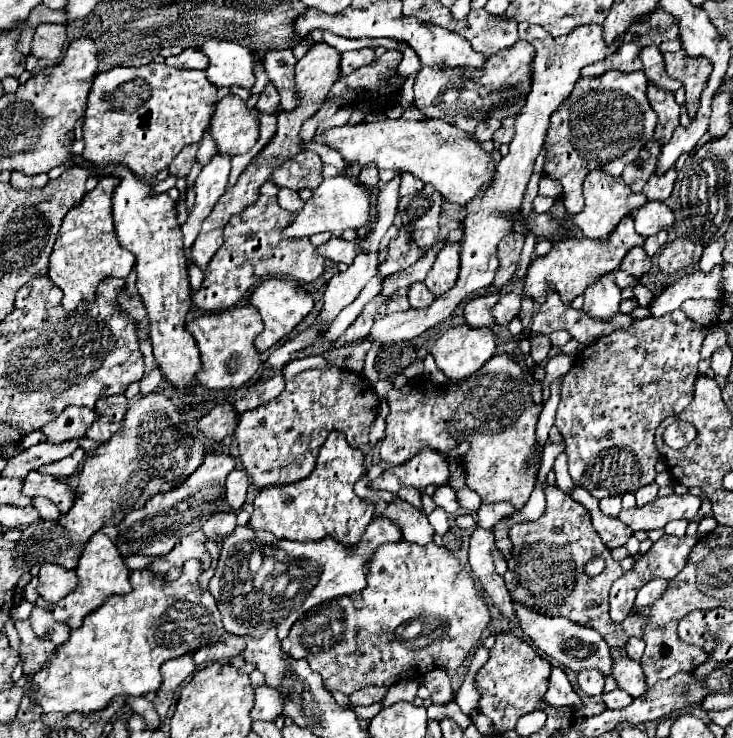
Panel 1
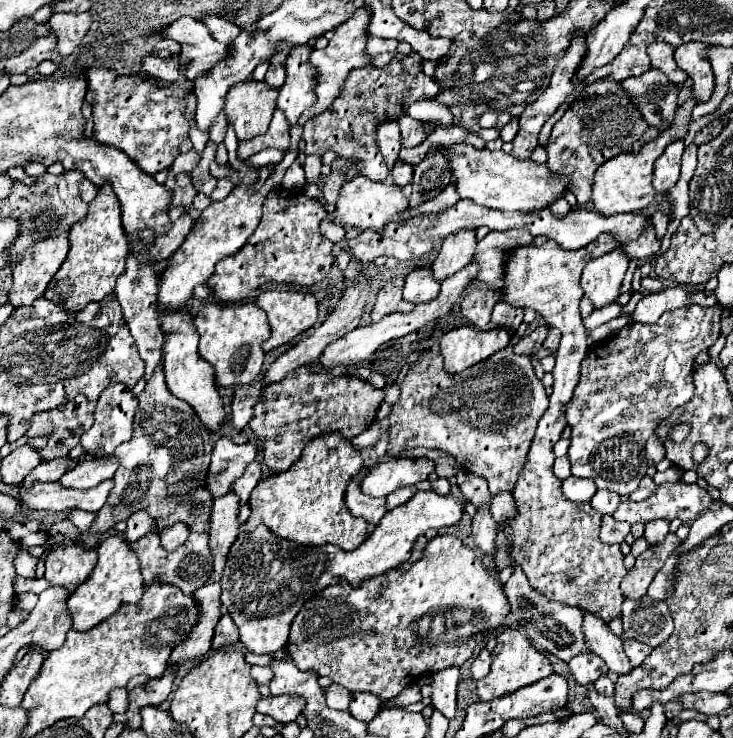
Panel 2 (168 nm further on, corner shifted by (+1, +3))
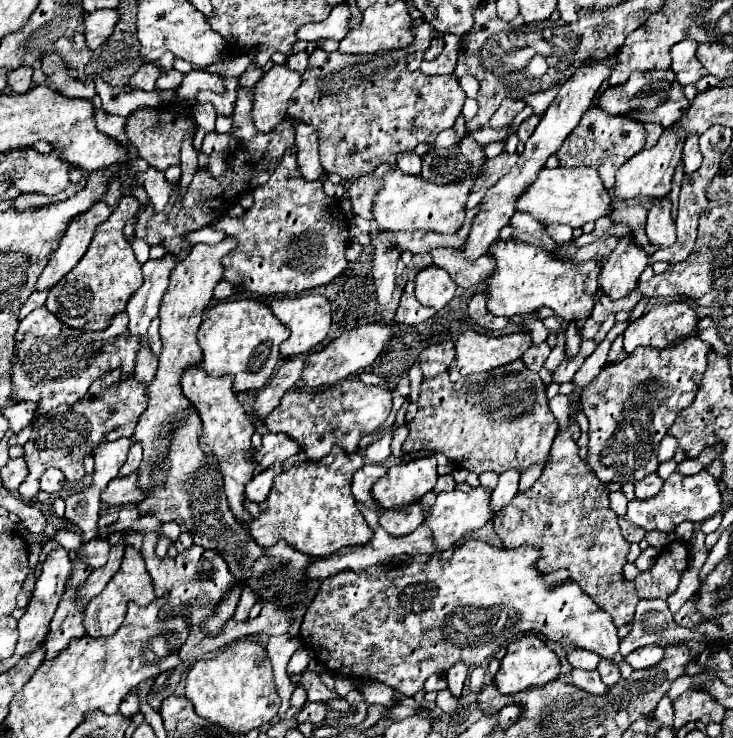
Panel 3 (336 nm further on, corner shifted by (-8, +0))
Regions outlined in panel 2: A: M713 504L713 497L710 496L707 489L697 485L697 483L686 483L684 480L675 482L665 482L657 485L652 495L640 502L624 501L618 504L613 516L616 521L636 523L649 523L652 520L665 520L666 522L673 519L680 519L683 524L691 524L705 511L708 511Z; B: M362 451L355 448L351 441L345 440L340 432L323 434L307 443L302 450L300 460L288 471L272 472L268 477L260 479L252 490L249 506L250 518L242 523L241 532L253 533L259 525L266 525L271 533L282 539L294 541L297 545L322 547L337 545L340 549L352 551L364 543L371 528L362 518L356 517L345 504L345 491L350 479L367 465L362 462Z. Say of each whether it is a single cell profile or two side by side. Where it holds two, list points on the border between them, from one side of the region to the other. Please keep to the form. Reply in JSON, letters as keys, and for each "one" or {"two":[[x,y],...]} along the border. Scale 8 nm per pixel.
{"A":"one","B":"one"}

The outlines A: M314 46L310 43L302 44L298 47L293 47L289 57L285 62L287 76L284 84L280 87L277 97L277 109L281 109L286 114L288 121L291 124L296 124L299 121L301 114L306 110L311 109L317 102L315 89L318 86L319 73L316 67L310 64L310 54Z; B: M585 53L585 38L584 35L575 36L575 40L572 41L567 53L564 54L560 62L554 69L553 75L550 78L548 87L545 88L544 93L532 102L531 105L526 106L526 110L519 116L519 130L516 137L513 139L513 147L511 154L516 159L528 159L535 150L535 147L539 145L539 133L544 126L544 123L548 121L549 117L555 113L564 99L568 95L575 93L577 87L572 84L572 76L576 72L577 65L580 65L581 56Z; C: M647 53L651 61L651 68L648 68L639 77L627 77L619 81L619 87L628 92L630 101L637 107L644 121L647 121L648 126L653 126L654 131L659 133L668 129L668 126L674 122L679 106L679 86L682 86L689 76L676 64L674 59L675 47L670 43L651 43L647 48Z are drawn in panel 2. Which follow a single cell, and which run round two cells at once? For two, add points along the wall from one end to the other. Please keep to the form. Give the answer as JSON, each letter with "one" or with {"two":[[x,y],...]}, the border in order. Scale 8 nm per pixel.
{"A":"one","B":"one","C":{"two":[[651,68],[658,68],[673,84],[678,86]]}}

